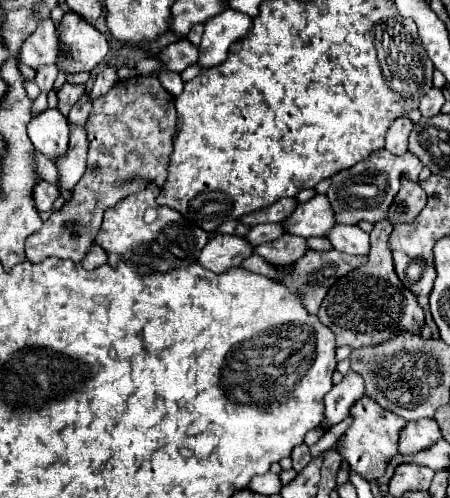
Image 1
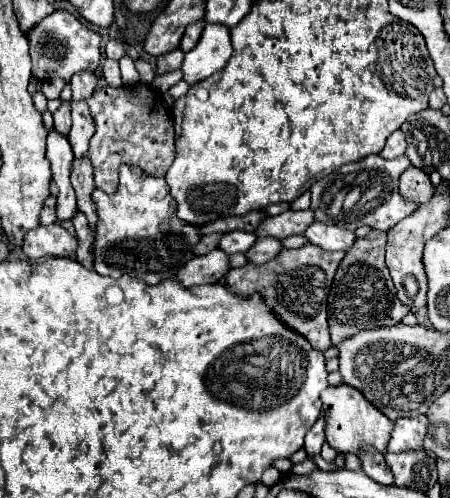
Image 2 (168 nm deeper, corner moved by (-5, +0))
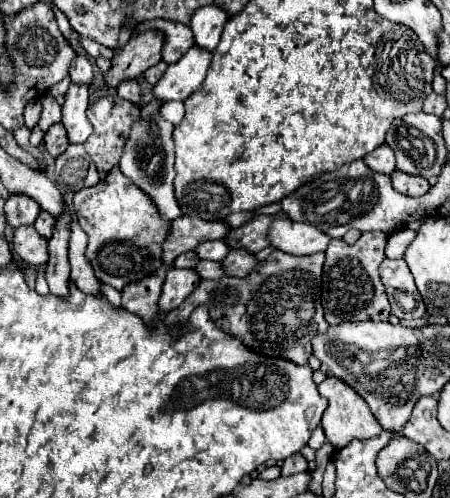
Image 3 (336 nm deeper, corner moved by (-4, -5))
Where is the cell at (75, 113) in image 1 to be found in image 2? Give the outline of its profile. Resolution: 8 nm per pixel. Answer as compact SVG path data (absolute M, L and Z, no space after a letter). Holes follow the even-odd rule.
M77 72L77 76L71 78L71 90L73 90L73 100L87 100L97 84L97 78L93 72Z

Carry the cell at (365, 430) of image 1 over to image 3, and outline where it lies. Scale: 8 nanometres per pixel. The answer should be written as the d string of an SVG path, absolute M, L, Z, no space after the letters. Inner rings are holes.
M330 375L324 383L318 385L318 391L322 397L328 399L328 409L322 415L322 429L334 449L346 447L352 439L374 439L382 433L380 423L376 423L376 417L372 417L372 413L368 413L368 405L364 405L362 397L340 379Z

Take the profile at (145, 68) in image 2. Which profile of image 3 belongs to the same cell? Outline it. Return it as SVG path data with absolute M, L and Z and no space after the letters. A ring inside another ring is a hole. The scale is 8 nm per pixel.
M153 19L142 22L136 26L134 35L152 28L160 29L166 37L164 57L162 57L162 61L166 61L166 63L176 63L190 47L194 47L192 29L184 23L172 23L172 21L166 21L166 19Z

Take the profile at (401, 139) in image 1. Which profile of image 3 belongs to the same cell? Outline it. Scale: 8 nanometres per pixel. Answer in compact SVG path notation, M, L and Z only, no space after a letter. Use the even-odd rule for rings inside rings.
M380 145L378 149L374 149L372 153L368 153L368 157L364 157L364 161L372 171L378 173L392 173L396 167L396 155L388 145Z

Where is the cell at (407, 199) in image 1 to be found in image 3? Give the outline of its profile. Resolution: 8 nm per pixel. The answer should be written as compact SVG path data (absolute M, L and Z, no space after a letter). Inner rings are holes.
M402 171L392 173L392 185L394 185L396 191L410 195L410 197L420 197L430 189L430 183L424 177L408 175L408 173L402 173Z

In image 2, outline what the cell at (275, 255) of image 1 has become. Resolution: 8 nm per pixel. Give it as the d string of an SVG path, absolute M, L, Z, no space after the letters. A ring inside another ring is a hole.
M257 238L257 242L253 244L253 248L249 248L247 262L251 264L265 264L269 260L273 260L281 250L281 242L277 242L275 238Z

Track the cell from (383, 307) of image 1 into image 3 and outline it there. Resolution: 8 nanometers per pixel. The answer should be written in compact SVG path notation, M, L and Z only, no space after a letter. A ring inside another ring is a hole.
M372 231L362 233L354 245L348 245L344 239L332 239L332 245L328 245L322 273L322 307L330 325L344 321L388 321L390 303L378 275L388 237L388 233Z

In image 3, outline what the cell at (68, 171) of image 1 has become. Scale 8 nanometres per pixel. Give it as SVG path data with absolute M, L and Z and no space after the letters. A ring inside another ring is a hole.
M70 85L66 93L66 103L62 105L62 123L68 131L70 143L84 143L92 133L86 109L88 109L88 85Z

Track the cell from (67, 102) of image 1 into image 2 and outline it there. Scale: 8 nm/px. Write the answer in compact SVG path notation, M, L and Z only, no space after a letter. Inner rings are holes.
M63 102L61 108L57 112L53 112L53 120L55 120L55 130L61 132L63 136L69 134L71 128L71 110L69 110L69 102Z

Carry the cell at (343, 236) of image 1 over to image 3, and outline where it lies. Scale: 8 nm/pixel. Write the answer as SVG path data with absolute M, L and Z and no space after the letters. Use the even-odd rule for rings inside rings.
M288 219L274 221L268 237L276 249L292 255L312 255L312 253L326 251L332 241L332 237L322 233L314 225L294 223Z

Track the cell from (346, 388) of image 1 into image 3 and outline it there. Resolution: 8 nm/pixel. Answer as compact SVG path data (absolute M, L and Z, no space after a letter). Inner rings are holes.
M294 453L292 457L286 459L286 463L282 465L282 475L294 475L294 473L302 473L308 469L308 461L302 453Z

